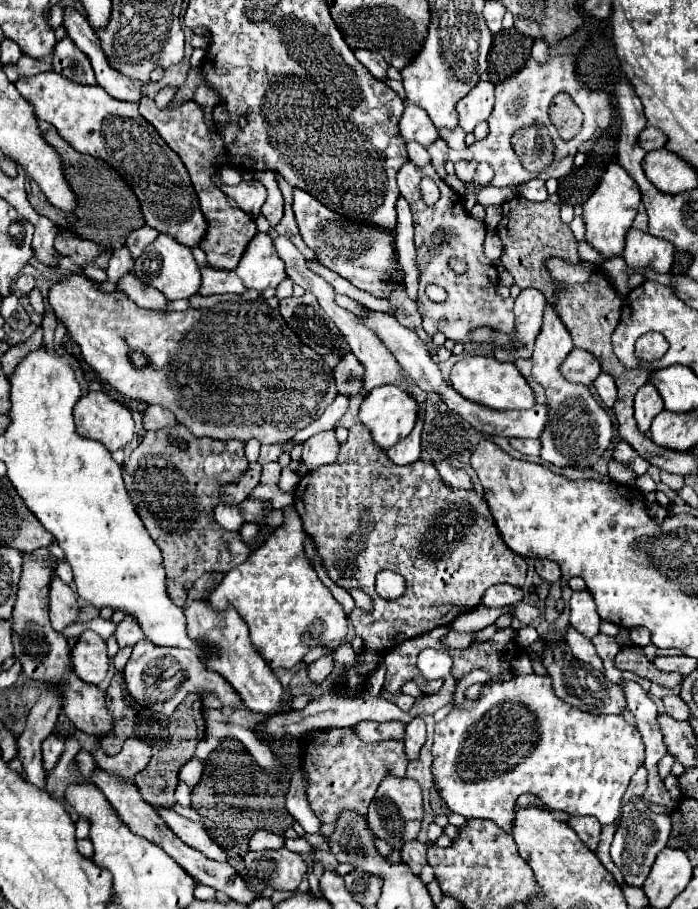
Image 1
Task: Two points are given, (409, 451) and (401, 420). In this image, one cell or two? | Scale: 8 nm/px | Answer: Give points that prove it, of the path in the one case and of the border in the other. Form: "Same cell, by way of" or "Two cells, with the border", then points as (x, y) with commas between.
Two cells, with the border (386, 453), (412, 432), (416, 418), (420, 416)

